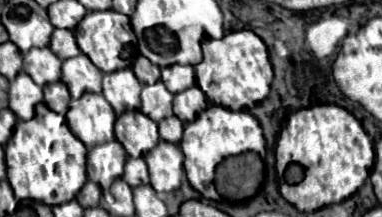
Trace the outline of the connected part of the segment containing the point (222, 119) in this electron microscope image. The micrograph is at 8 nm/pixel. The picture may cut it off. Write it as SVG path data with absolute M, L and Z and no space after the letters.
M215 104L207 106L197 116L197 120L193 120L191 124L185 124L181 150L183 150L183 166L187 172L187 180L205 198L211 198L211 194L215 192L213 181L215 166L219 164L219 160L241 152L249 152L249 150L257 152L262 159L266 156L265 138L257 118L251 116L249 112L233 112L229 108L215 106Z

